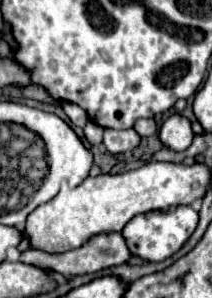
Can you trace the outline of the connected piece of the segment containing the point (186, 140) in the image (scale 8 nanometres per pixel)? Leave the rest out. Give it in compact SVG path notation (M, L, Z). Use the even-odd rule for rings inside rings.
M173 112L161 126L161 142L171 148L171 150L187 150L193 142L193 130L191 130L191 122L183 116Z

